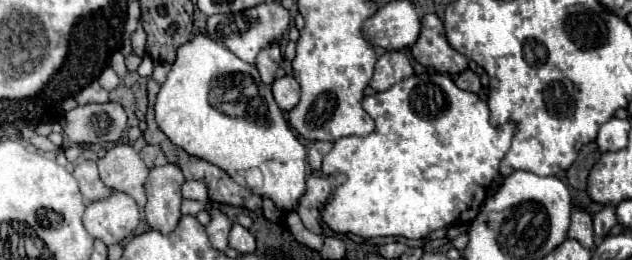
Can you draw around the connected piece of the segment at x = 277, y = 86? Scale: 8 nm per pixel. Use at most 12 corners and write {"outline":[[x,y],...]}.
{"outline":[[293,76],[273,82],[273,96],[279,108],[289,112],[301,98]]}

